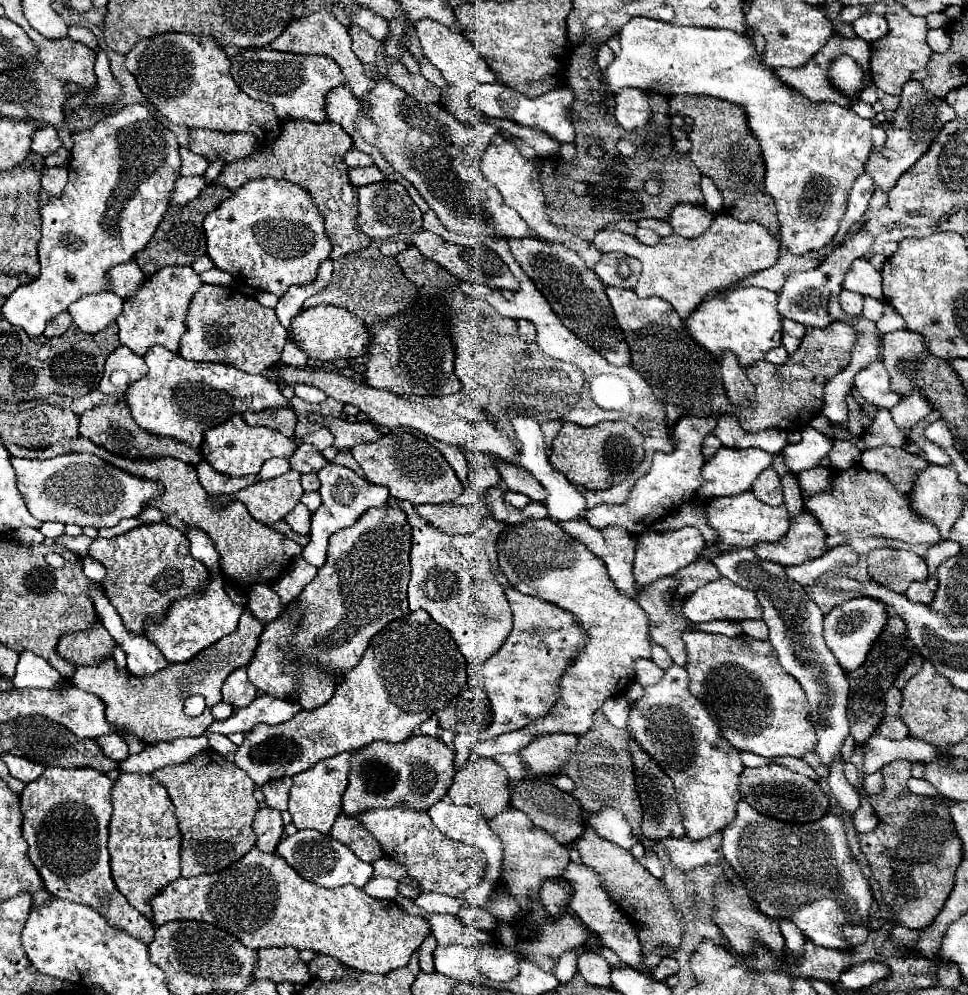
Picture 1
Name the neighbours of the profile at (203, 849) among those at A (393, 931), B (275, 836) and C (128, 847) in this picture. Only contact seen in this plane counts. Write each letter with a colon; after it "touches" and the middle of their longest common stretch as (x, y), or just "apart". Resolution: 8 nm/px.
A: touches (219, 870)
B: touches (252, 827)
C: touches (175, 818)

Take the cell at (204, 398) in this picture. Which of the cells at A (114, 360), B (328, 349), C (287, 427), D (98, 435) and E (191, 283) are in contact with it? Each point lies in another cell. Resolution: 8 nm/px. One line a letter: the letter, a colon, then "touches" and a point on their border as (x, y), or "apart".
A: touches (139, 378)
B: apart
C: touches (264, 409)
D: touches (155, 434)
E: touches (162, 346)

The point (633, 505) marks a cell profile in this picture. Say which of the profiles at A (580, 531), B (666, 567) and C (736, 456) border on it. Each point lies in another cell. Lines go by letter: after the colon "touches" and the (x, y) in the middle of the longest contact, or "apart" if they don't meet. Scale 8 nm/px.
A: touches (608, 525)
B: touches (644, 531)
C: touches (702, 477)

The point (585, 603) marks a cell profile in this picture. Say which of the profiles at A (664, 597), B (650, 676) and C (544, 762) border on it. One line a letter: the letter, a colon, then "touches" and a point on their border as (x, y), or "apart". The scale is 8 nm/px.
A: touches (647, 619)
B: touches (633, 665)
C: touches (547, 734)

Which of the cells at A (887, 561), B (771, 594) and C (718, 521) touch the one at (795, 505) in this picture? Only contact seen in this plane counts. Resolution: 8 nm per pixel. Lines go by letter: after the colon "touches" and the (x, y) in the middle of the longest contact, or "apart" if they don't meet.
A: apart
B: apart
C: touches (787, 511)

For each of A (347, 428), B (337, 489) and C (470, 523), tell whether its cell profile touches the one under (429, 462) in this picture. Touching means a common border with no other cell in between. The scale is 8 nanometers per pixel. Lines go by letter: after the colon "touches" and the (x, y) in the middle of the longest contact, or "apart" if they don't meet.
A: touches (368, 442)
B: touches (377, 484)
C: touches (434, 503)

